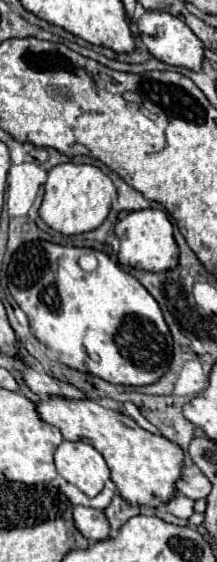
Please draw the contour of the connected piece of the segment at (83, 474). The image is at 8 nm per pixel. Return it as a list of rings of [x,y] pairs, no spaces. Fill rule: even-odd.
[[[62,441],[54,453],[58,473],[88,497],[96,497],[110,479],[104,457],[84,441]]]

